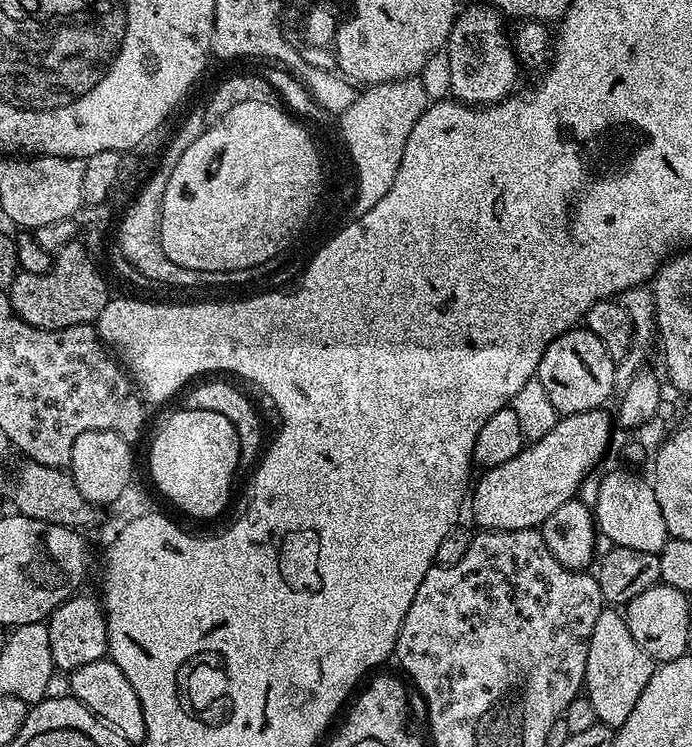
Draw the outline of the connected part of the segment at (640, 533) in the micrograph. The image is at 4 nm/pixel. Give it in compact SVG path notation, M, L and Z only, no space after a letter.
M626 470L630 472L608 472L605 474L605 476L601 475L599 477L600 485L598 486L598 498L596 499L596 503L594 505L594 515L596 518L596 526L599 532L599 535L602 535L610 541L611 544L613 544L615 547L621 548L622 546L628 547L629 550L646 550L647 552L654 552L654 553L660 553L662 550L662 546L664 543L666 543L667 540L669 540L669 535L666 528L665 519L662 518L662 511L661 507L658 506L658 501L655 497L655 490L653 490L651 483L646 479L646 481L643 480L640 476L635 476L635 471L632 470Z

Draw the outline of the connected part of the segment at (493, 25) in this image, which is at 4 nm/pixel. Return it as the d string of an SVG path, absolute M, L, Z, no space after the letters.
M487 3L459 13L446 45L450 58L450 93L455 99L473 106L497 104L517 91L516 75L522 71L510 32L504 29L505 17Z

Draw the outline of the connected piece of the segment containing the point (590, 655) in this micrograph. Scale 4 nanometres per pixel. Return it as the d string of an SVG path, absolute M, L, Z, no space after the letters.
M606 610L598 614L598 622L594 622L594 634L590 634L590 650L586 654L583 691L590 706L594 706L599 723L613 730L620 728L622 722L630 718L630 710L634 710L642 690L646 690L646 682L650 682L656 669L657 665L650 654L646 654L646 650L634 642L630 626L626 626L619 611Z

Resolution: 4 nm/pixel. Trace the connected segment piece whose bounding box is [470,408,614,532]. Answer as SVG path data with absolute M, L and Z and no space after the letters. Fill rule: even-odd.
M604 408L586 410L582 414L560 416L554 430L550 434L542 434L542 438L531 441L519 454L510 458L510 462L502 462L502 466L481 471L480 481L475 481L470 492L470 508L476 519L476 528L486 532L501 532L502 530L526 530L540 528L567 500L573 499L579 493L584 481L593 475L596 463L604 456L608 443L612 440L614 420L607 416Z

